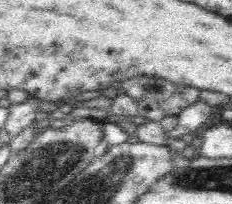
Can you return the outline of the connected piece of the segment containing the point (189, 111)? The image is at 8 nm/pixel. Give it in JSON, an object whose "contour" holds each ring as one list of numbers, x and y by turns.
{"contour":[[201,99,197,100,195,104,191,104,178,114,177,125,171,131,167,131,164,137,179,139,183,134,199,134,205,126,215,119,216,114,211,112,213,108]]}

